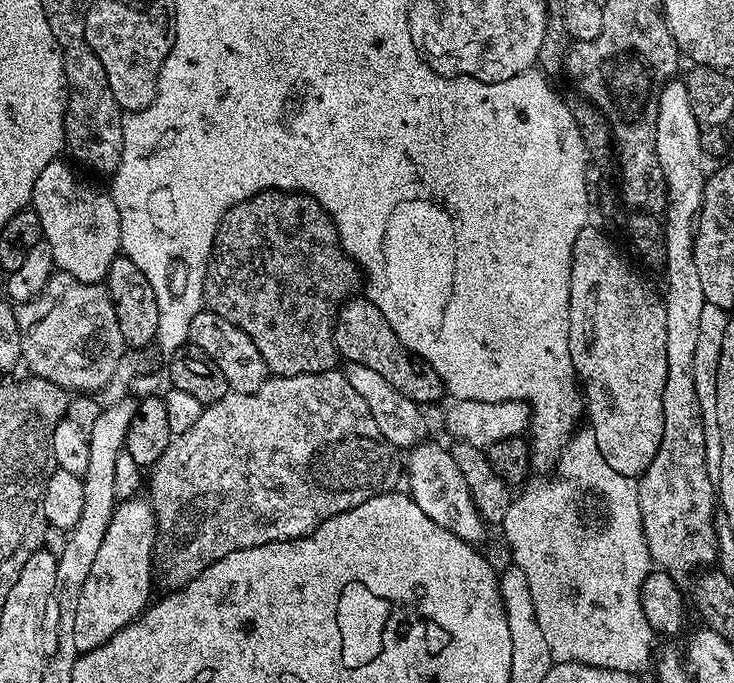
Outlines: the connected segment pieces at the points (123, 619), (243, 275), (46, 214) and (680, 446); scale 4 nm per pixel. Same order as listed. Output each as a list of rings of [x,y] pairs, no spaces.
[[[144,498],[119,501],[106,530],[106,538],[102,546],[98,546],[94,570],[90,570],[90,578],[86,578],[86,586],[82,586],[82,594],[78,598],[74,637],[80,654],[102,646],[149,607],[148,595],[152,592],[152,584],[154,588],[155,543],[156,516],[151,503]]]
[[[269,190],[238,202],[216,226],[216,241],[210,245],[208,270],[204,277],[207,311],[226,318],[254,342],[272,376],[301,376],[331,372],[337,367],[334,342],[336,313],[353,295],[362,273],[344,249],[325,205],[299,192]]]
[[[49,162],[41,170],[40,179],[34,180],[33,182],[30,208],[31,211],[37,212],[40,215],[40,225],[44,231],[42,240],[43,243],[50,246],[53,265],[59,271],[78,278],[78,282],[99,284],[107,281],[110,262],[114,262],[114,258],[121,255],[122,252],[118,206],[112,201],[112,197],[107,191],[99,192],[96,188],[87,188],[72,173],[73,165],[71,163],[68,164]]]
[[[673,78],[660,89],[660,97],[658,98],[658,126],[654,134],[654,142],[656,143],[656,153],[658,154],[658,162],[660,169],[664,175],[664,181],[668,187],[668,204],[664,207],[662,220],[664,225],[664,249],[666,250],[666,258],[664,259],[664,267],[662,275],[668,283],[668,289],[663,289],[662,299],[664,309],[666,310],[666,390],[662,390],[662,414],[664,415],[664,425],[662,426],[662,442],[658,446],[658,454],[654,454],[654,462],[650,462],[650,466],[638,478],[636,489],[638,490],[638,510],[642,510],[642,530],[646,538],[646,546],[648,553],[652,556],[653,565],[659,566],[663,571],[669,572],[671,576],[677,578],[691,577],[697,570],[707,569],[709,566],[715,565],[718,560],[718,549],[716,546],[716,517],[718,515],[718,488],[714,481],[710,478],[710,474],[706,470],[706,454],[704,446],[706,444],[705,435],[702,434],[702,410],[698,410],[698,394],[694,390],[694,345],[698,343],[698,325],[700,324],[702,315],[702,306],[706,303],[702,294],[702,282],[698,279],[698,266],[694,262],[692,255],[694,254],[694,238],[696,237],[696,221],[700,215],[700,207],[702,206],[702,198],[704,197],[704,182],[706,179],[706,171],[704,172],[703,160],[706,160],[706,153],[700,135],[698,134],[698,122],[694,122],[694,110],[690,110],[690,94],[686,90],[683,79]]]

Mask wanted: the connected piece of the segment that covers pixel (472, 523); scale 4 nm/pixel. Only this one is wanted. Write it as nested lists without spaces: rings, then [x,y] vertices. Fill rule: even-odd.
[[[421,442],[407,449],[406,485],[414,502],[428,518],[438,522],[450,534],[458,534],[468,544],[479,545],[484,536],[486,522],[478,514],[474,506],[474,498],[470,498],[470,486],[466,486],[466,478],[462,478],[462,470],[454,463],[451,451],[440,444]]]

